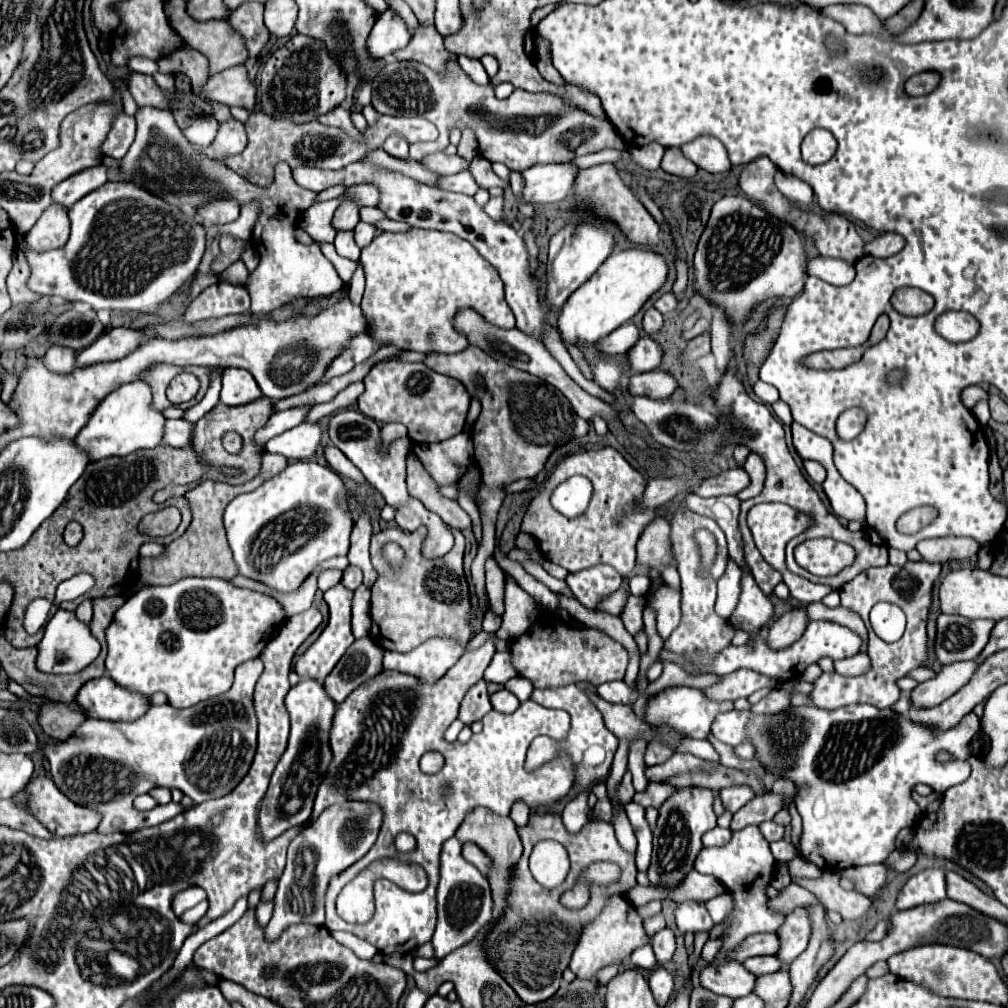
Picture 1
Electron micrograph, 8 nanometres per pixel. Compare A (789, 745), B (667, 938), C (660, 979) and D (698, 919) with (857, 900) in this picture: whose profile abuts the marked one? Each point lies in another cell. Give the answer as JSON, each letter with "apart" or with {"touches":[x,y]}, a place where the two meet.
{"A":{"touches":[832,869]},"B":"apart","C":"apart","D":"apart"}

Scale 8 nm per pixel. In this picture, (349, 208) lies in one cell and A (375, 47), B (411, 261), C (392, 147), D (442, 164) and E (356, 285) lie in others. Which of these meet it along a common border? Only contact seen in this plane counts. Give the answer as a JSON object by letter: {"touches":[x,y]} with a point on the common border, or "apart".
{"A":"apart","B":"apart","C":"apart","D":"apart","E":"apart"}

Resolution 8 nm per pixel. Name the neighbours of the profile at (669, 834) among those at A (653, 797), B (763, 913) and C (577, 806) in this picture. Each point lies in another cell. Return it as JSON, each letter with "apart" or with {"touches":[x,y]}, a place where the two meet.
{"A":{"touches":[666,798]},"B":{"touches":[696,856]},"C":"apart"}

